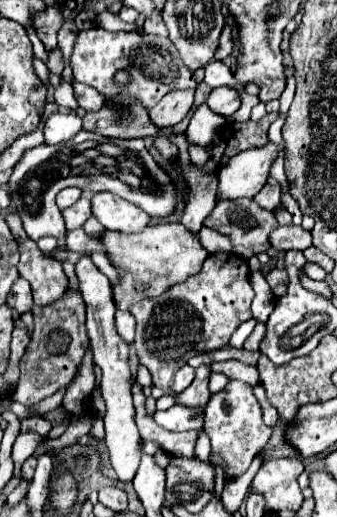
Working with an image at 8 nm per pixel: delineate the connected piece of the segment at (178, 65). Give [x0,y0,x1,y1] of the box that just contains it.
[71,27,195,109]

